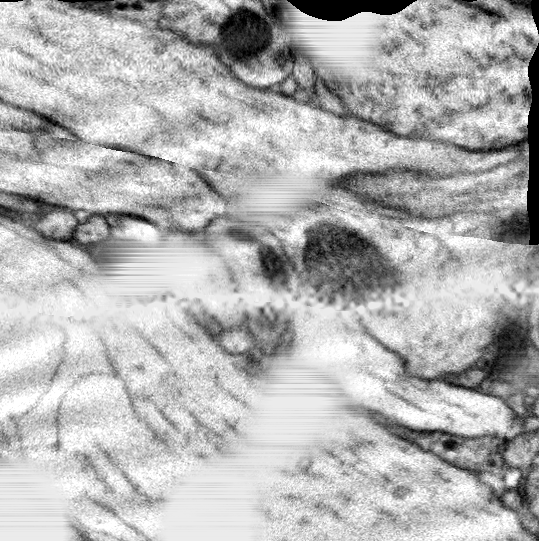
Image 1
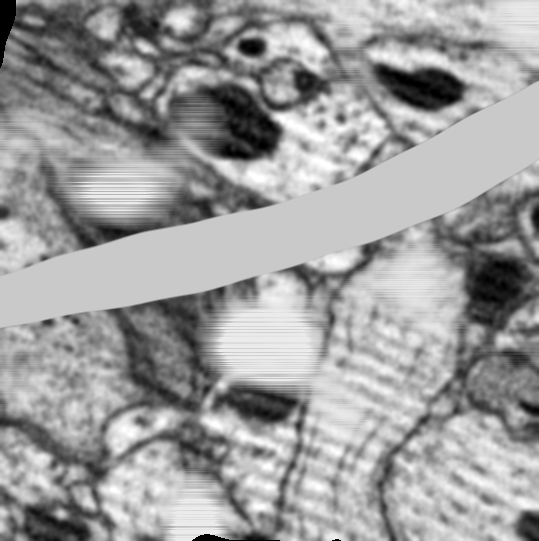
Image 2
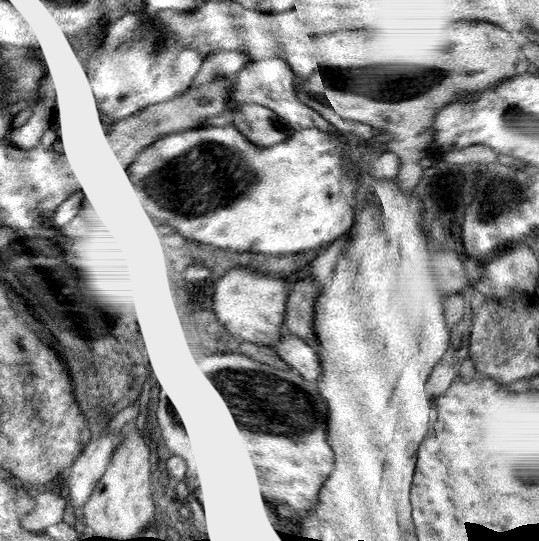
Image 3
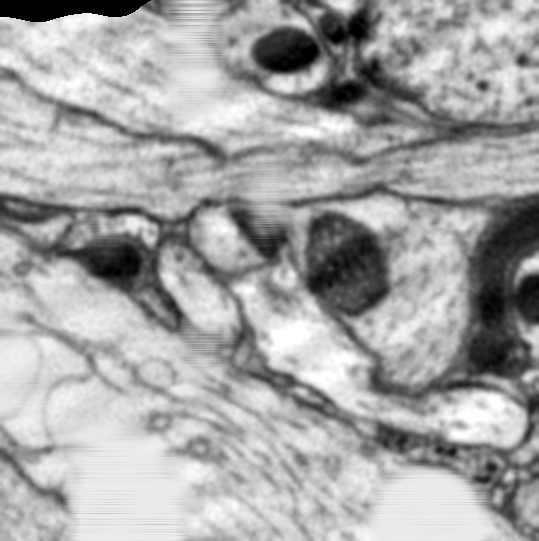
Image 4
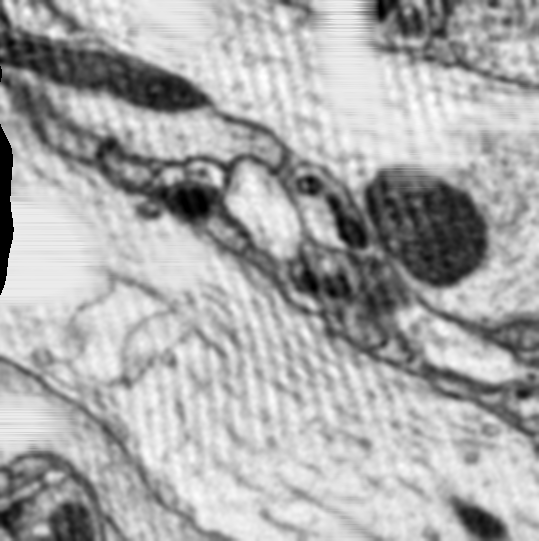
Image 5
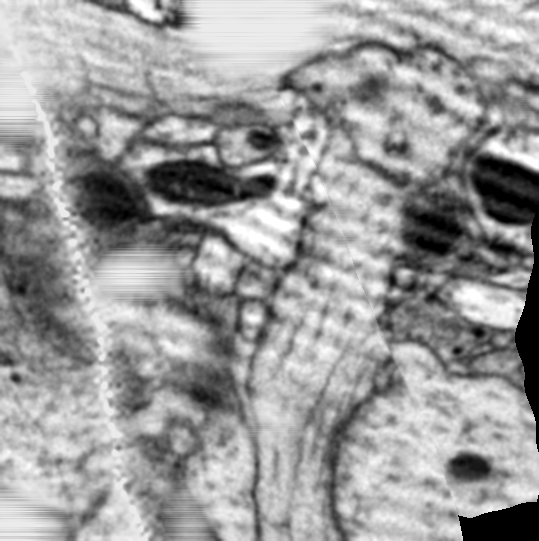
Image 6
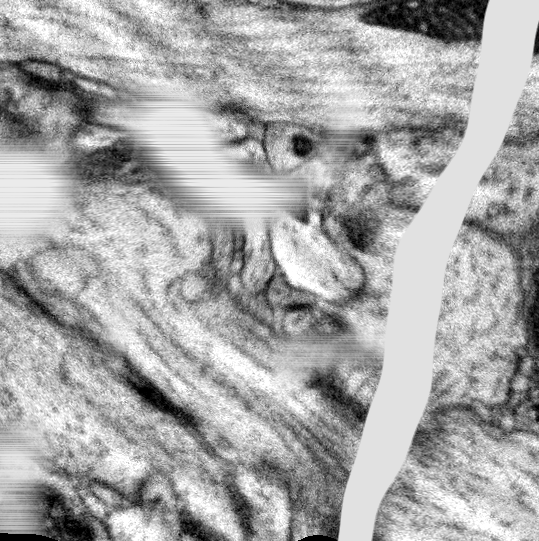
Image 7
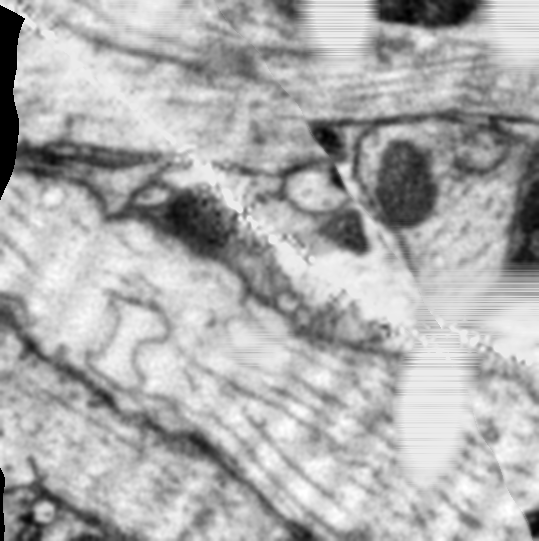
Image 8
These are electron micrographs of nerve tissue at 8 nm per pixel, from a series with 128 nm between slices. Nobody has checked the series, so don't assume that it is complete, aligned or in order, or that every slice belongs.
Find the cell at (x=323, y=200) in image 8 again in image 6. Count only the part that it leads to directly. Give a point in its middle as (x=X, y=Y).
(x=240, y=146)

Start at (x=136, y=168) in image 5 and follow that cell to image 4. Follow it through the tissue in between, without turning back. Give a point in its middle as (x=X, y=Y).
(x=46, y=234)

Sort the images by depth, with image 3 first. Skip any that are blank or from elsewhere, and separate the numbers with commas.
3, 2, 6, 7, 8, 4, 1, 5

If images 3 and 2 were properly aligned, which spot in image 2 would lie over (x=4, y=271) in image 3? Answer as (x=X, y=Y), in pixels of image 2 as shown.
(x=45, y=157)

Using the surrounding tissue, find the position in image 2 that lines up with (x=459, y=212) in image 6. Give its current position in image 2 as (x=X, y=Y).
(x=532, y=263)

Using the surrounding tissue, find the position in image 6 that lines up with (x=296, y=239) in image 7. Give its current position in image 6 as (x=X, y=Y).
(x=272, y=227)

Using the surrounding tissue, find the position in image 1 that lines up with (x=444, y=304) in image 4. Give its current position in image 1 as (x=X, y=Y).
(x=457, y=321)

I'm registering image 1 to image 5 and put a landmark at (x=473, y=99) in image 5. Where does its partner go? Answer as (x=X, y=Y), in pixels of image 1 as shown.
(x=338, y=139)

